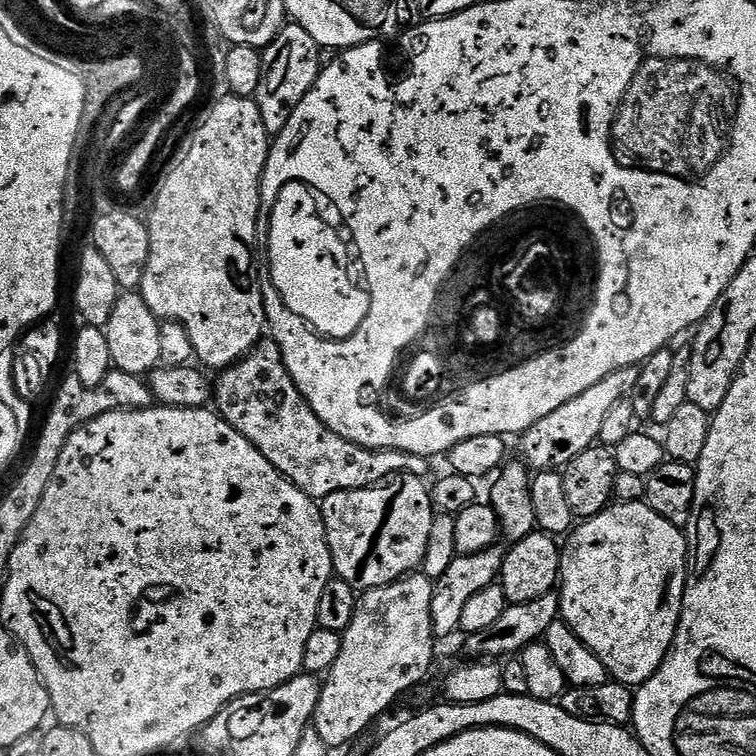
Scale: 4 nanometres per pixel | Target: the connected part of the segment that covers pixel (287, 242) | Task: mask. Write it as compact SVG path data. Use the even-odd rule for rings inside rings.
M295 180L280 191L268 218L266 270L271 274L278 294L282 294L282 302L286 302L298 318L306 321L320 340L350 338L350 333L364 322L368 300L352 278L354 264L365 262L358 252L360 240L356 240L356 228L348 224L348 216L346 232L334 236L332 224L328 220L320 220L320 210L314 202L311 186Z

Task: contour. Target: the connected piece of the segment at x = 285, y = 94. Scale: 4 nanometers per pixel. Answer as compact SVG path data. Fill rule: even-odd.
M295 22L285 23L280 33L262 52L262 82L258 82L258 90L254 97L258 110L262 114L262 126L266 126L269 137L275 138L286 126L292 111L306 98L306 94L320 77L322 67L322 49L319 44L302 30Z

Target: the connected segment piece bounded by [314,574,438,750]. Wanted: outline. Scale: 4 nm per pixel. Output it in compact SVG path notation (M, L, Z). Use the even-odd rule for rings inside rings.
M409 574L387 588L371 588L356 601L354 618L342 634L342 650L338 662L326 673L323 681L314 727L316 733L329 749L336 750L361 739L368 727L375 725L380 717L400 695L411 693L414 688L428 680L432 659L436 656L438 639L431 624L431 594L433 581L423 574Z

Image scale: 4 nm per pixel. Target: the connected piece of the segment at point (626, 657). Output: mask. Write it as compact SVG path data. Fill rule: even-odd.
M613 503L611 506L603 508L596 516L587 517L583 522L577 523L567 539L563 541L560 554L560 578L558 581L558 593L560 595L559 619L568 624L570 630L574 630L574 634L578 634L578 638L582 638L582 642L586 642L586 646L590 646L590 650L594 650L594 654L598 654L598 658L602 658L602 666L606 666L609 677L615 683L629 686L645 684L659 670L662 662L672 650L672 643L676 637L676 627L680 621L682 602L684 601L684 587L688 584L689 571L688 537L681 528L666 522L666 518L662 518L662 514L650 510L650 506L646 503Z

